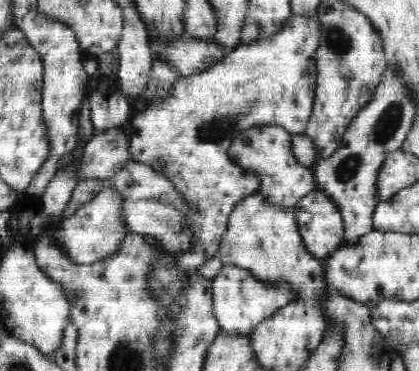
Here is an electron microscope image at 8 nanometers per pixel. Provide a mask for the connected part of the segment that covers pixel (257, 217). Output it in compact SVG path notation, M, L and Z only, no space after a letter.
M261 191L245 196L229 215L228 227L220 242L221 262L223 266L245 268L256 280L269 282L269 285L290 284L296 292L295 302L319 306L327 288L323 260L305 249L295 211L294 207L279 209L271 205Z

